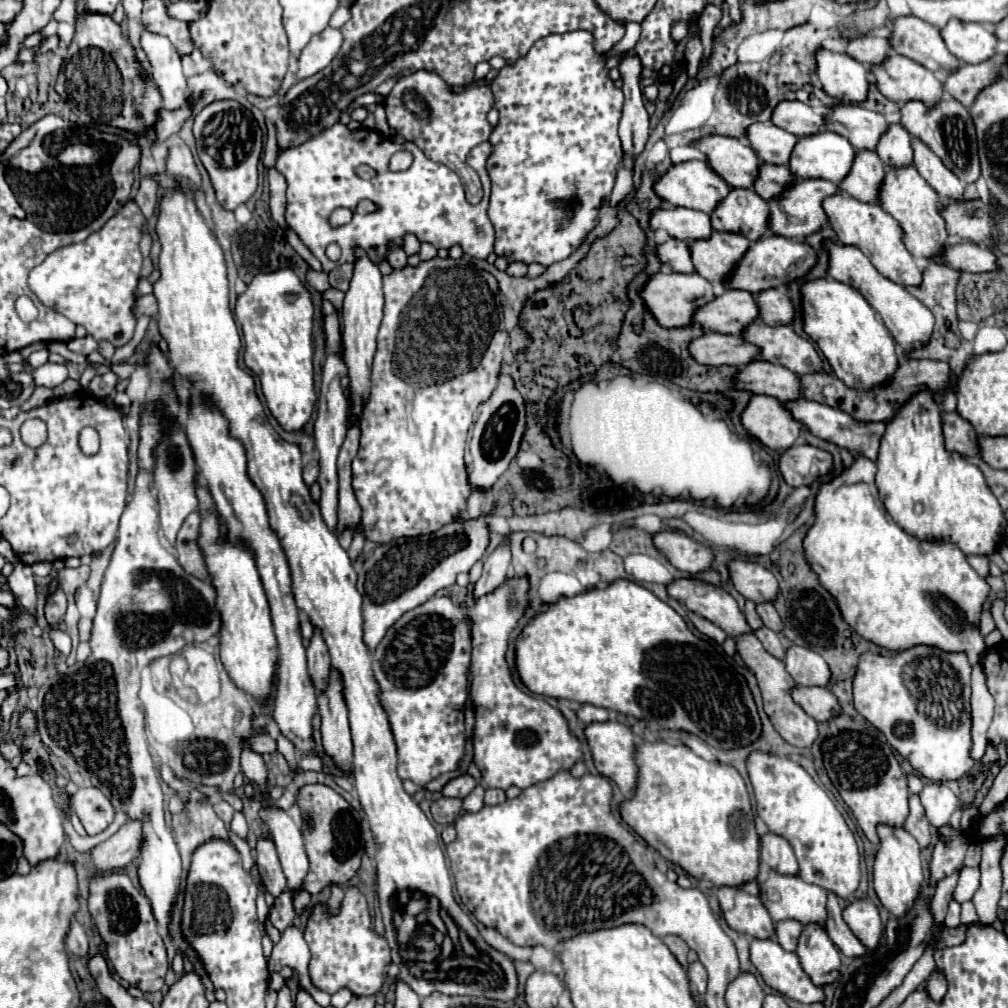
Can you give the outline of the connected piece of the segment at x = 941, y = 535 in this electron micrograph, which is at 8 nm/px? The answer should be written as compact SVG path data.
M918 391L888 421L886 433L880 441L880 453L876 459L878 465L876 487L880 491L880 499L886 505L888 513L894 517L894 521L910 535L918 539L948 539L956 543L966 555L968 553L988 555L1002 541L1004 513L996 497L988 489L982 471L976 465L968 463L964 457L944 447L944 433L940 419L942 411L934 401L934 395L928 395L928 391Z

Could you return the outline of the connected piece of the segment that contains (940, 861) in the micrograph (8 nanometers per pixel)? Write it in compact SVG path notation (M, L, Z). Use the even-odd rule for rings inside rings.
M950 825L940 827L938 843L934 845L932 857L930 857L930 883L928 885L938 885L940 879L948 877L954 869L962 867L968 845L970 845L970 839L958 829L952 829Z

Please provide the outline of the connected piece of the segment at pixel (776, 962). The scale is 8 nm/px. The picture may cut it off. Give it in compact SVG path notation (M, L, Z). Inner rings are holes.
M754 939L752 945L750 945L750 961L760 971L766 985L776 989L778 993L782 993L782 995L786 995L790 999L796 999L800 1003L824 1003L824 999L826 999L824 987L814 985L810 981L810 977L804 973L804 969L800 967L798 955L790 953L790 951L784 951L776 941L772 941L772 939L766 939L766 941Z

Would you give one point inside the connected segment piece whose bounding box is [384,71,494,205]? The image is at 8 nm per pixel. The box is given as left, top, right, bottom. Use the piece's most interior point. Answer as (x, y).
(445, 125)

